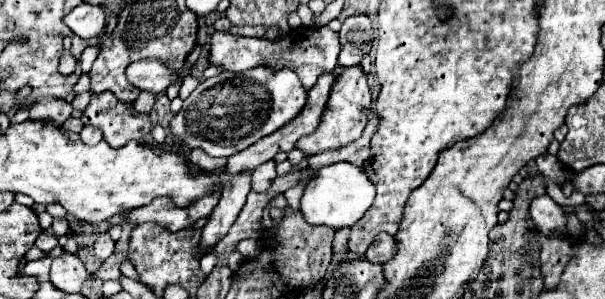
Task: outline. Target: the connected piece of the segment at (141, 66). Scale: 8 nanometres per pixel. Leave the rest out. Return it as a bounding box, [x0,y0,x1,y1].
[128,59,184,93]

